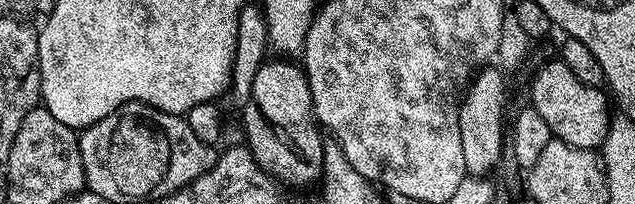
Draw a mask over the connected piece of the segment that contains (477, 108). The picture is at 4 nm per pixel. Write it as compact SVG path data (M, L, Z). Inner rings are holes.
M485 66L472 78L468 91L460 101L458 114L458 134L462 134L462 158L466 161L466 170L470 176L487 177L500 164L500 159L506 156L506 120L504 124L504 107L508 104L508 84L504 81L505 73L496 66Z

